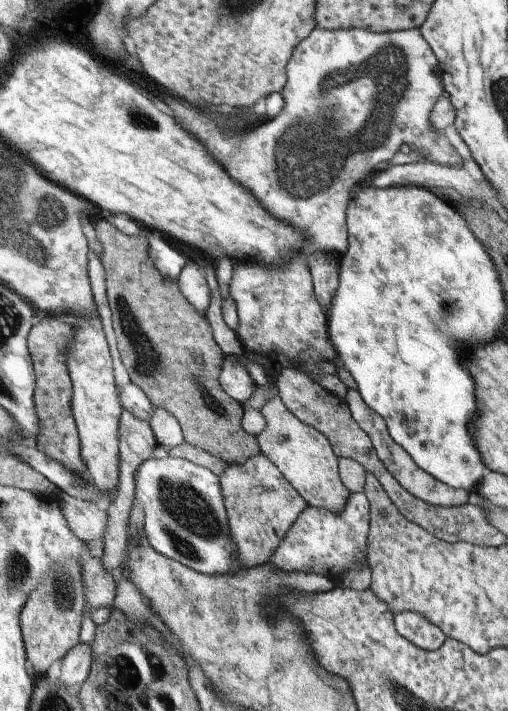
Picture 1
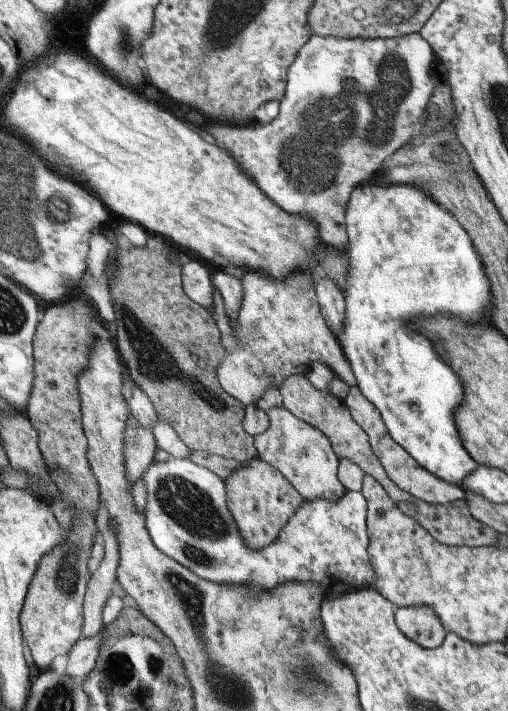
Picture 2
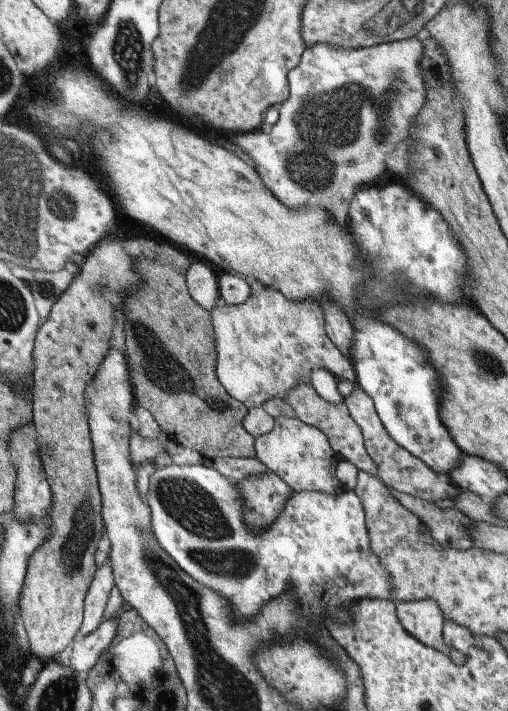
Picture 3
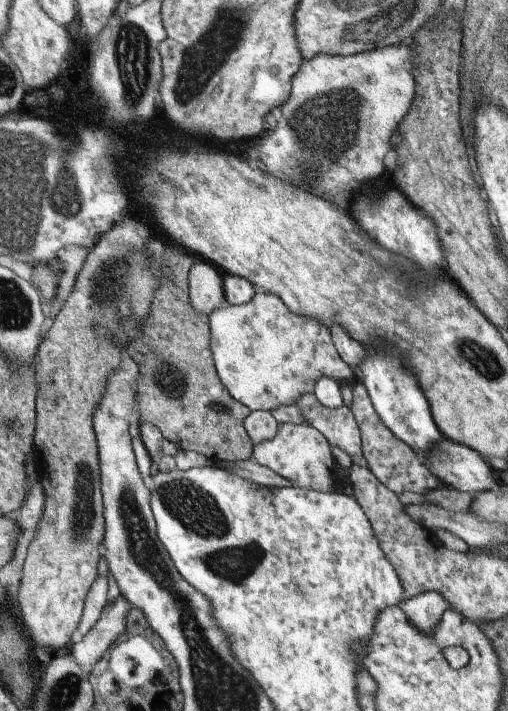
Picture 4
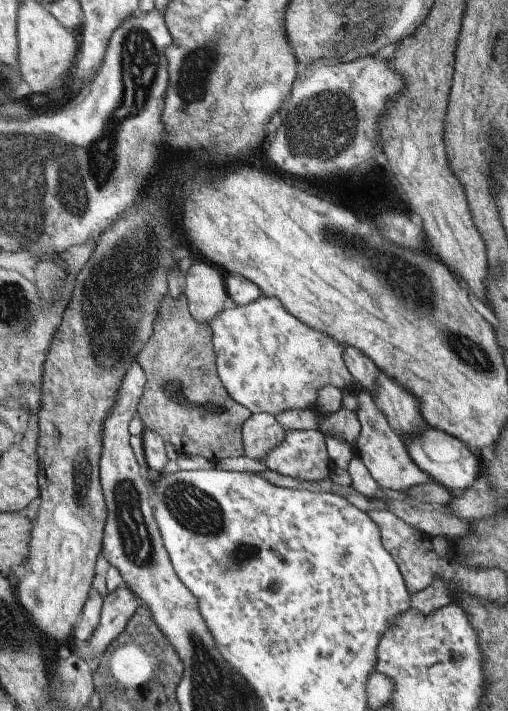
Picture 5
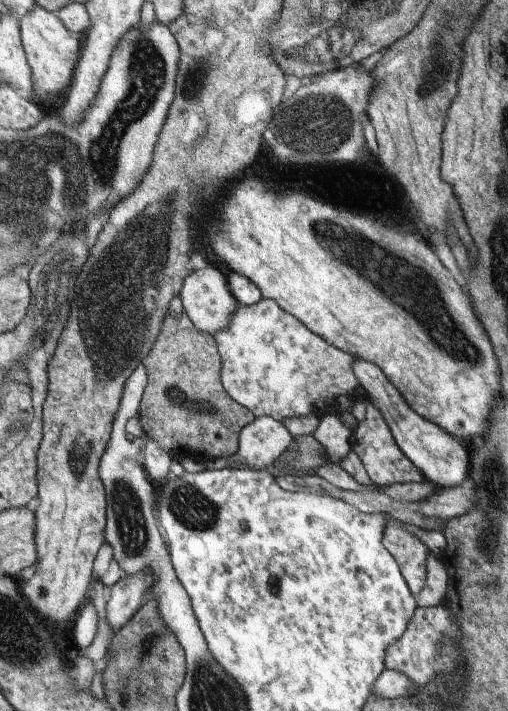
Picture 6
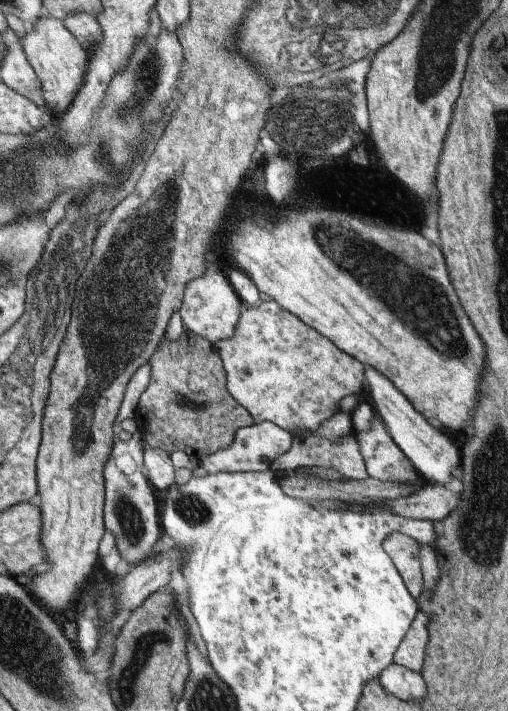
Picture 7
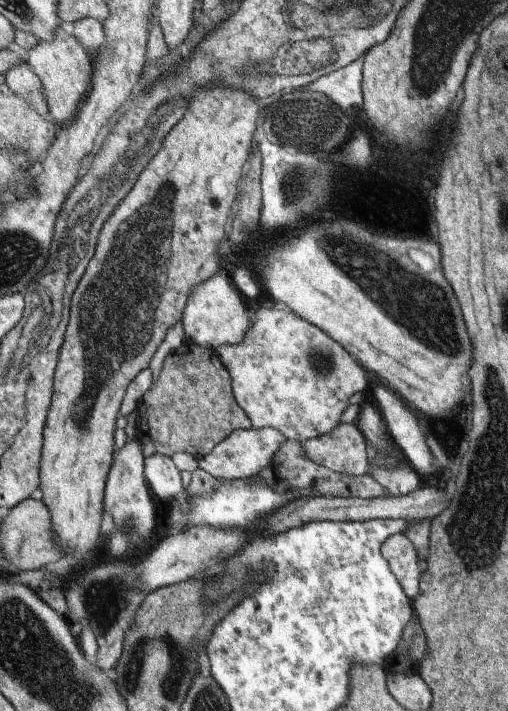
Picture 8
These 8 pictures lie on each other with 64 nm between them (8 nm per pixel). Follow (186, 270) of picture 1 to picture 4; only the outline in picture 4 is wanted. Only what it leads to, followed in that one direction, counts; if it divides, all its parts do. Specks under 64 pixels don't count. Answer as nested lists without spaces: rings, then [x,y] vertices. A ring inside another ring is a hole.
[[[195,261],[186,276],[188,297],[191,308],[197,314],[206,314],[210,328],[210,349],[214,367],[221,384],[227,389],[229,396],[246,406],[251,412],[270,412],[279,406],[297,404],[301,394],[313,394],[317,378],[325,376],[333,382],[345,383],[351,380],[353,372],[347,363],[337,354],[328,328],[313,318],[295,316],[277,296],[256,290],[249,302],[240,305],[225,303],[222,278],[210,263]],[[357,382],[352,386],[351,399],[352,414],[361,428],[362,453],[366,458],[367,466],[371,474],[375,475],[377,482],[383,484],[387,490],[391,490],[395,494],[403,494],[403,492],[413,492],[413,494],[425,494],[427,490],[433,490],[441,485],[421,462],[421,457],[416,455],[401,440],[397,440],[389,428],[379,420],[379,416],[373,410],[369,395],[361,382]]]

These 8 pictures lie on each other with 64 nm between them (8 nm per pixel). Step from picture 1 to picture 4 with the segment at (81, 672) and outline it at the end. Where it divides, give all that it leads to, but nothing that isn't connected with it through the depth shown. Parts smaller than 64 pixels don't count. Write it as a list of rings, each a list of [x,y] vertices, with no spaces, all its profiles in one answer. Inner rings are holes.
[[[117,596],[111,603],[105,602],[91,630],[81,642],[69,645],[66,651],[79,666],[97,662],[107,647],[125,630],[125,618],[131,609],[131,604],[123,596]]]

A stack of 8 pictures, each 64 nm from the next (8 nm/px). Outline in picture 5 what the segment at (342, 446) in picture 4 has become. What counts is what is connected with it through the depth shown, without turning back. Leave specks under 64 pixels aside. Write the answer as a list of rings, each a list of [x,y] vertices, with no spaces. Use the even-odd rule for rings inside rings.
[[[342,406],[337,412],[325,414],[325,418],[318,420],[317,431],[321,434],[325,434],[325,436],[335,436],[335,438],[345,440],[345,442],[348,442],[348,444],[352,446],[353,451],[355,440],[357,440],[357,436],[359,436],[358,417],[356,416],[356,413],[345,409],[345,407]]]

